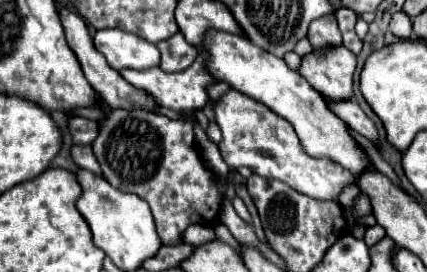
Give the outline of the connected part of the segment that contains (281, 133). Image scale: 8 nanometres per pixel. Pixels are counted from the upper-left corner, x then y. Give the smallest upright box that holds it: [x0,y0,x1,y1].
[214,89,354,199]

